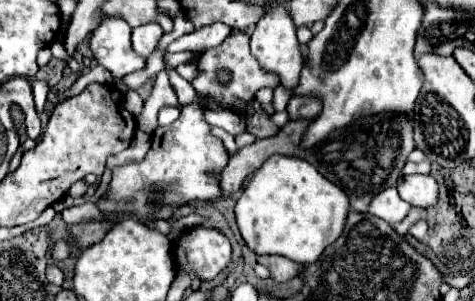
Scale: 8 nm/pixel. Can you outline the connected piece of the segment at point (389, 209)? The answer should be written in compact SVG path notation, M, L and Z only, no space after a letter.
M392 186L392 188L386 188L382 192L378 192L370 206L368 206L368 212L372 216L378 216L382 220L388 220L388 222L394 222L394 220L404 220L408 216L408 202L404 202L400 196L398 196L398 190Z

